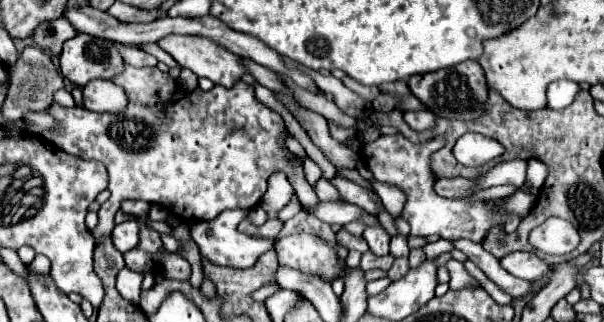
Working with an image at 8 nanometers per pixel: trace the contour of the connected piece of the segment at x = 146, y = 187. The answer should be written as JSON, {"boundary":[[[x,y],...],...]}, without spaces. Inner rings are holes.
{"boundary":[[[129,64],[125,66],[125,72],[121,76],[113,78],[113,82],[125,90],[129,100],[125,110],[119,114],[91,112],[81,106],[61,108],[57,102],[43,110],[59,122],[57,132],[49,132],[49,136],[45,136],[49,144],[67,154],[79,156],[83,160],[99,160],[107,166],[107,188],[111,192],[111,198],[101,204],[99,226],[93,230],[95,240],[111,234],[111,230],[115,228],[115,212],[121,210],[123,200],[145,200],[159,204],[179,220],[213,220],[223,210],[257,206],[267,190],[269,176],[275,172],[289,174],[289,182],[295,188],[301,204],[315,206],[319,202],[303,176],[303,160],[289,156],[279,144],[279,138],[289,136],[283,118],[255,98],[253,86],[239,80],[239,84],[233,84],[233,88],[213,86],[209,92],[203,92],[199,88],[185,92],[171,76],[159,72],[157,68],[135,68]]]}

